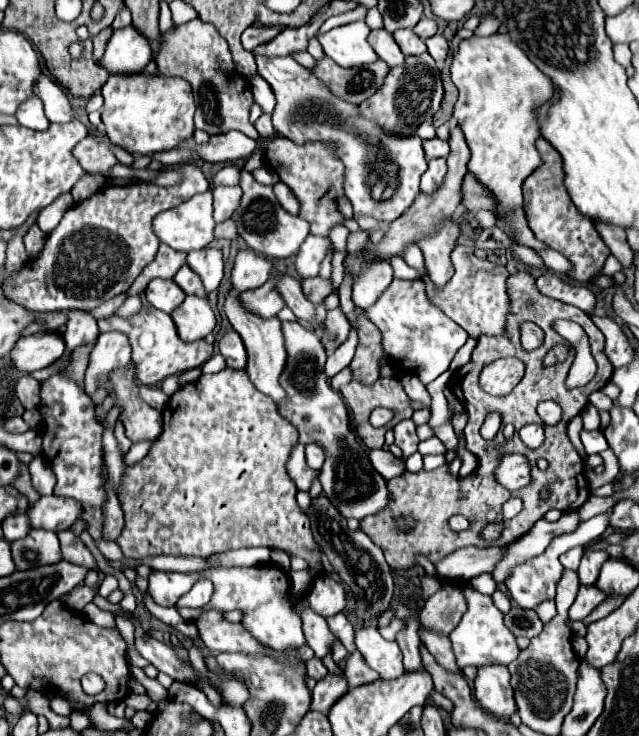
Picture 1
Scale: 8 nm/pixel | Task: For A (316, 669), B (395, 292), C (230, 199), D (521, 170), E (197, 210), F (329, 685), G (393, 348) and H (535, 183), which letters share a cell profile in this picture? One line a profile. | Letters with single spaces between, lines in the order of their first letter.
A
B G
C
D
E
F
H

